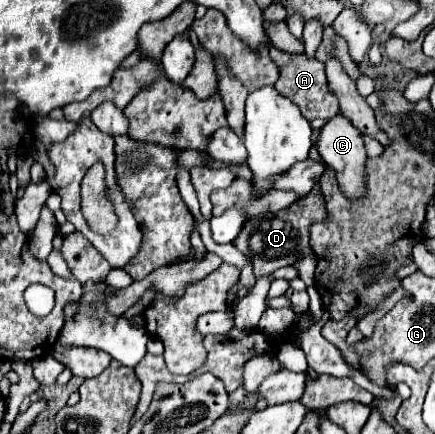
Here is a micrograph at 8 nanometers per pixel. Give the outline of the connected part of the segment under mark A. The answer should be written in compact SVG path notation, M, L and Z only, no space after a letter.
M271 48L269 50L273 62L277 62L279 70L281 70L281 76L279 80L275 82L275 90L289 98L291 102L295 102L301 110L301 114L307 118L307 120L315 120L315 118L323 118L323 120L329 120L337 114L339 110L339 102L337 102L337 96L329 90L327 86L327 78L325 78L325 64L315 60L315 58L305 58L305 54L297 56L297 54L287 54L287 52L281 52L277 48Z

